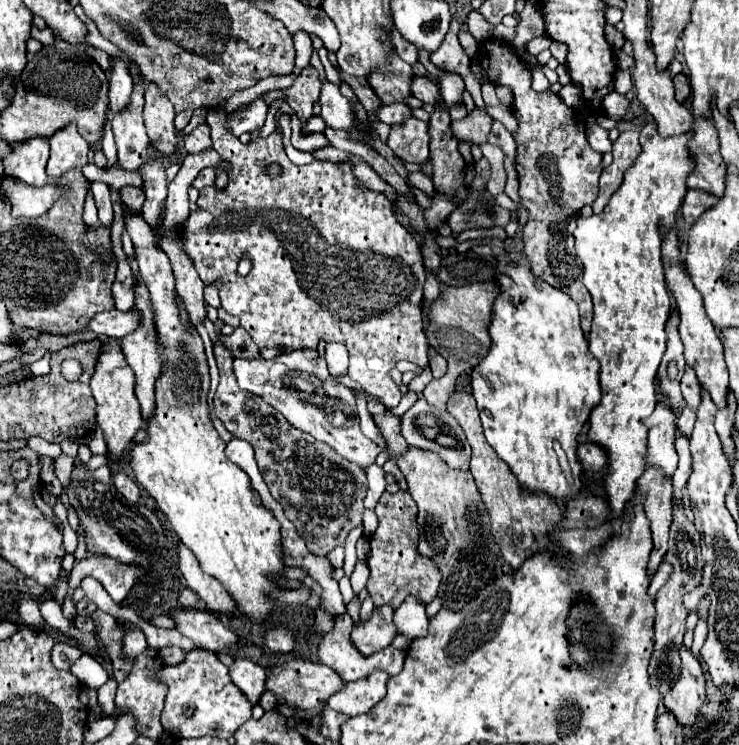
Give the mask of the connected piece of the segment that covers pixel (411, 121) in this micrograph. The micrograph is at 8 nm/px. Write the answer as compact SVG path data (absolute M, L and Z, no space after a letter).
M408 118L402 124L392 124L388 134L388 146L392 152L414 164L422 164L428 158L428 124L418 118Z

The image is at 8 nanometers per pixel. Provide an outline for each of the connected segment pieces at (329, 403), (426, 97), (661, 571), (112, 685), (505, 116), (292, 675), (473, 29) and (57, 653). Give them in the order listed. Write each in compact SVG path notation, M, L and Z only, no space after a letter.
M300 348L290 354L280 354L272 360L236 358L234 376L242 390L260 396L266 404L276 408L294 428L312 434L316 440L332 446L340 456L362 468L374 464L380 448L360 432L360 420L356 414L356 400L352 390L338 384L328 368L326 360L312 348Z
M414 76L412 82L410 82L410 92L418 100L434 104L436 102L436 94L438 94L438 86L428 82L424 76Z
M662 562L648 587L648 594L655 599L658 590L665 584L670 574L673 572L673 568L667 562Z
M114 676L108 679L106 684L102 685L97 690L98 704L102 706L100 718L116 718L120 712L116 710L115 694L117 691L118 682Z
M486 104L486 112L488 112L494 120L500 120L510 132L516 132L518 122L516 122L516 118L512 116L510 108L506 108L506 106L502 106L502 104L498 104L498 106L490 106L490 104Z
M288 660L284 664L276 664L272 666L272 670L268 672L268 678L264 682L264 690L280 696L288 706L296 706L302 710L314 710L326 704L326 700L340 690L340 686L344 686L346 682L334 672L328 670L328 666L324 664L314 664L308 660Z
M470 10L470 14L468 14L468 32L478 42L484 42L484 40L492 38L492 30L494 30L494 26L490 26L478 10Z
M56 642L52 648L52 664L60 670L68 670L78 658L82 656L82 650L64 642Z

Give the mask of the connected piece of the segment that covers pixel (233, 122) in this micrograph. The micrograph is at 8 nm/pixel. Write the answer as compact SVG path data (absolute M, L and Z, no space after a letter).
M258 98L252 104L248 104L244 110L228 114L226 124L234 136L240 136L244 132L252 132L256 128L262 128L264 120L266 120L266 104L264 104L264 100Z

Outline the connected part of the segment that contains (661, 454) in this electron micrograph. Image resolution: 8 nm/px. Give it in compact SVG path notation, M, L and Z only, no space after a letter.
M660 400L644 424L648 428L648 466L658 466L672 476L678 466L678 454L674 450L676 410L666 400Z

